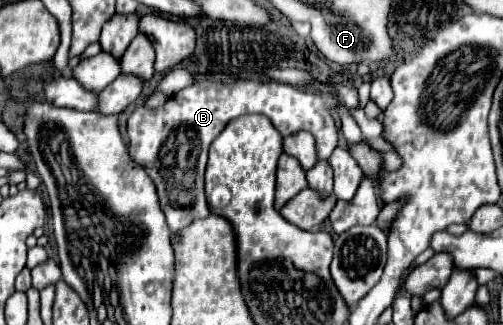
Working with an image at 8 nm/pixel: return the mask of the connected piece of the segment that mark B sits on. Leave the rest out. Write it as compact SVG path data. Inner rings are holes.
M237 80L233 86L213 82L193 84L171 96L161 108L153 110L139 106L129 116L129 152L155 182L169 230L179 232L191 222L211 214L203 188L207 150L213 138L227 126L229 120L243 114L265 114L283 136L299 130L311 132L317 140L317 158L329 158L338 144L332 110L337 110L337 105L329 96L305 92L301 88L279 82L265 84L255 80Z

